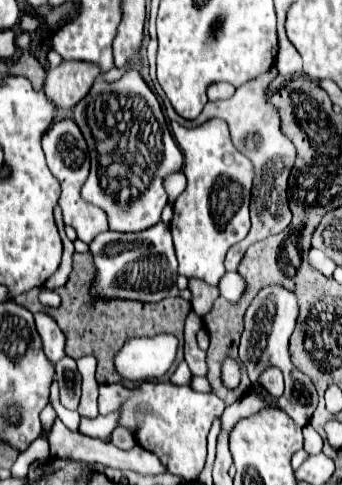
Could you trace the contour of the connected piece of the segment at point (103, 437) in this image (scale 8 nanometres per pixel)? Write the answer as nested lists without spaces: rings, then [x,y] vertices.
[[[111,412],[107,416],[97,416],[95,420],[89,418],[81,418],[79,424],[79,432],[91,438],[99,438],[101,442],[109,444],[111,442],[111,434],[113,430],[119,426],[119,412]]]

